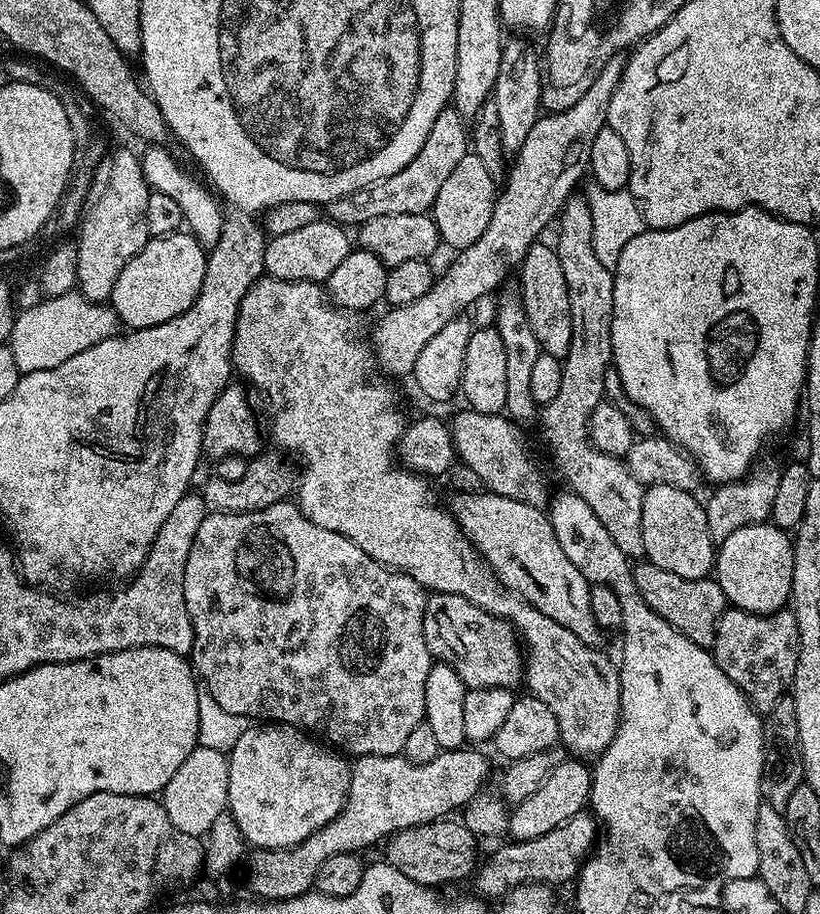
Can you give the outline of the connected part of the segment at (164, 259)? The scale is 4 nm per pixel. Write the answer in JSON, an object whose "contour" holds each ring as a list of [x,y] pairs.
{"contour":[[[187,230],[172,232],[168,236],[154,236],[146,246],[118,274],[110,307],[116,311],[125,329],[149,328],[170,318],[178,318],[198,298],[202,290],[202,278],[208,261],[204,245],[196,241]]]}

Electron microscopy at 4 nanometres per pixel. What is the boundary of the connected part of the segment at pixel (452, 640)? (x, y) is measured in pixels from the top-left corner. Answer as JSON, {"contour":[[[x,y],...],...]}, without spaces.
{"contour":[[[433,592],[424,602],[424,637],[430,654],[437,661],[448,664],[462,678],[468,688],[511,688],[523,681],[526,676],[526,656],[518,639],[517,629],[501,616],[490,614],[474,606],[458,594]]]}

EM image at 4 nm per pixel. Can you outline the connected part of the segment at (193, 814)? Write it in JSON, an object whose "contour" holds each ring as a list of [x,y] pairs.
{"contour":[[[198,746],[190,758],[178,766],[174,778],[166,782],[162,803],[166,814],[170,814],[170,822],[174,822],[182,834],[207,837],[215,820],[225,815],[228,808],[228,759],[223,752]]]}

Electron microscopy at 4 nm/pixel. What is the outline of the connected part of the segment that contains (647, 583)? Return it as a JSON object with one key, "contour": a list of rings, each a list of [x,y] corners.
{"contour":[[[640,563],[633,567],[632,577],[634,586],[638,586],[638,594],[642,594],[646,606],[650,606],[654,614],[666,618],[666,622],[670,622],[674,630],[686,634],[690,642],[711,650],[716,641],[718,622],[722,618],[724,609],[729,607],[729,602],[715,579],[678,578],[678,574],[670,574],[653,564]]]}

